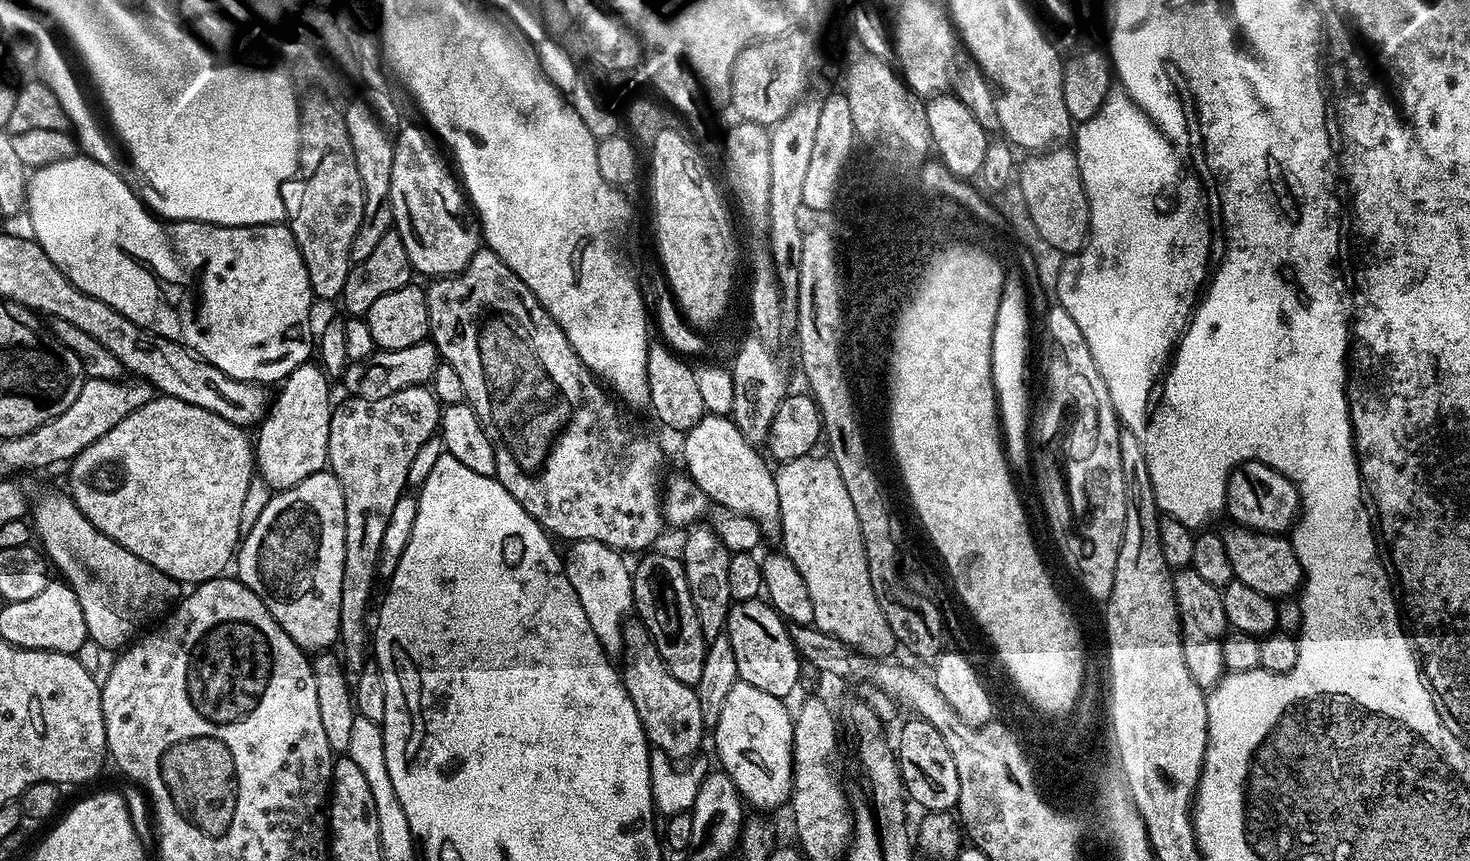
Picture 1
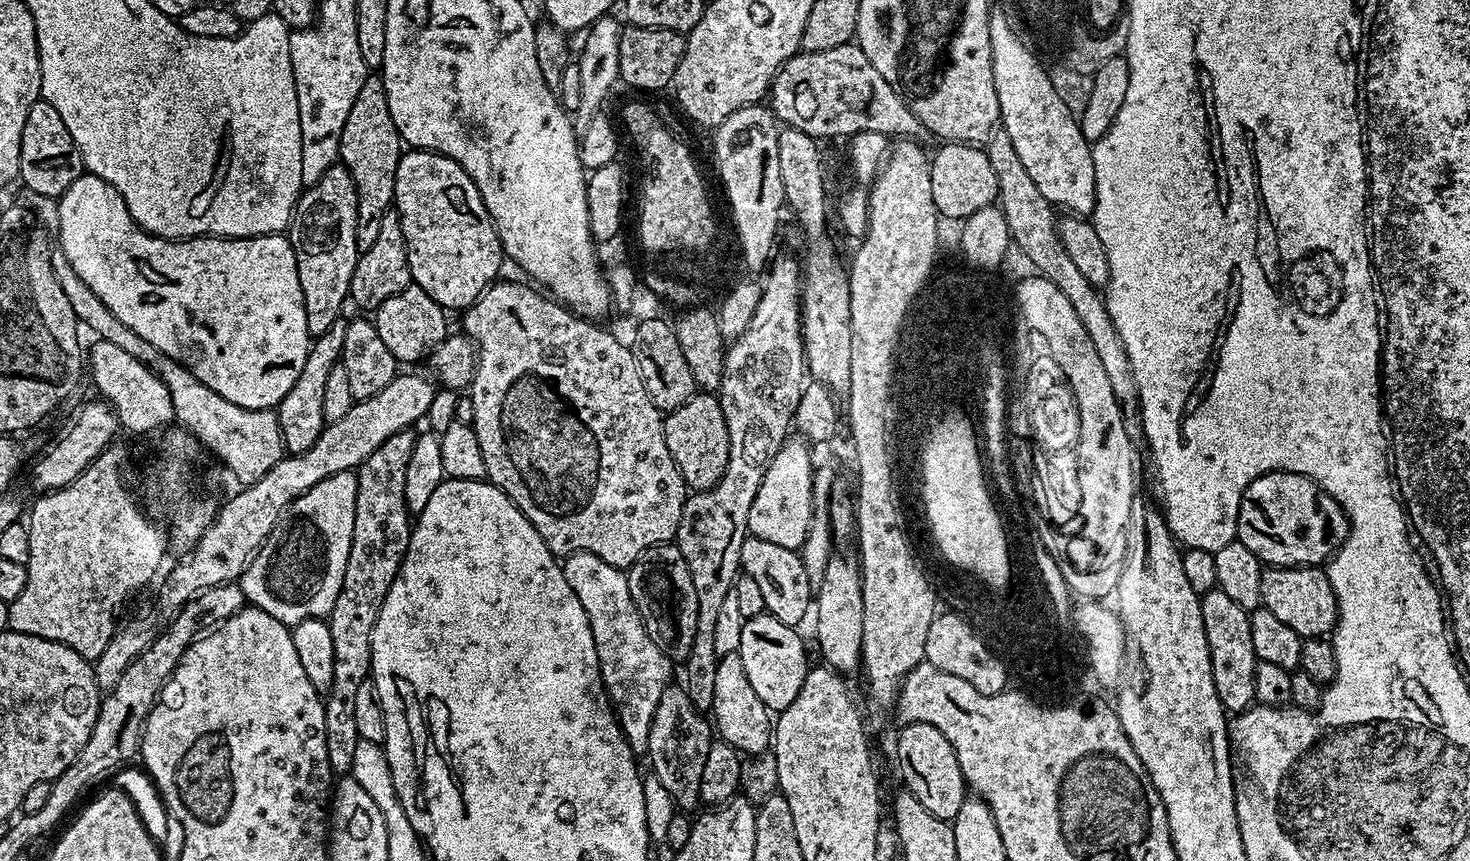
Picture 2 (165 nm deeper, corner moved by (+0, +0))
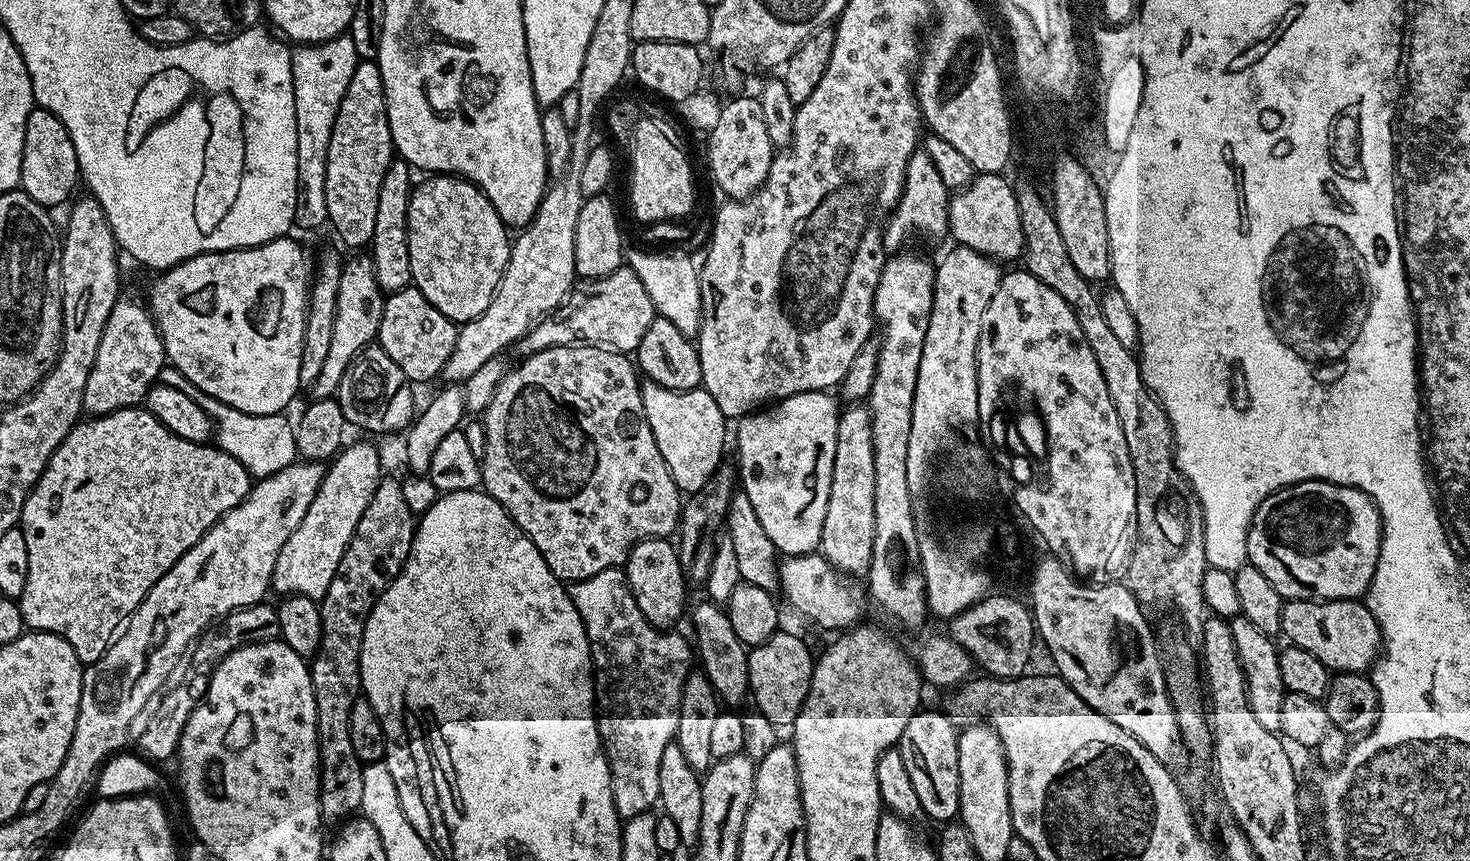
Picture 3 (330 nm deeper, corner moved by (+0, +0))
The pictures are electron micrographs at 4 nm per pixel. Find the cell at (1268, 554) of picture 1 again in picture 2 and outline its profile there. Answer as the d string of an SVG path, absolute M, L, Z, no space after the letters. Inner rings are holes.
M1313 566L1310 568L1273 568L1265 567L1262 574L1262 598L1261 605L1275 614L1290 630L1294 630L1302 638L1324 638L1331 633L1336 626L1336 617L1340 611L1336 605L1334 586L1330 586L1330 578L1323 567Z

